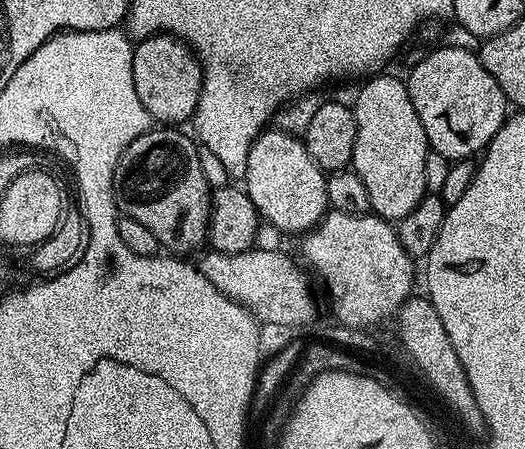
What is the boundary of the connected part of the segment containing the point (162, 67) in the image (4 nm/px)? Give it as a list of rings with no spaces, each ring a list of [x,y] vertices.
[[[168,33],[140,39],[133,49],[132,78],[135,92],[152,121],[165,126],[188,123],[197,108],[204,72],[187,43]]]

